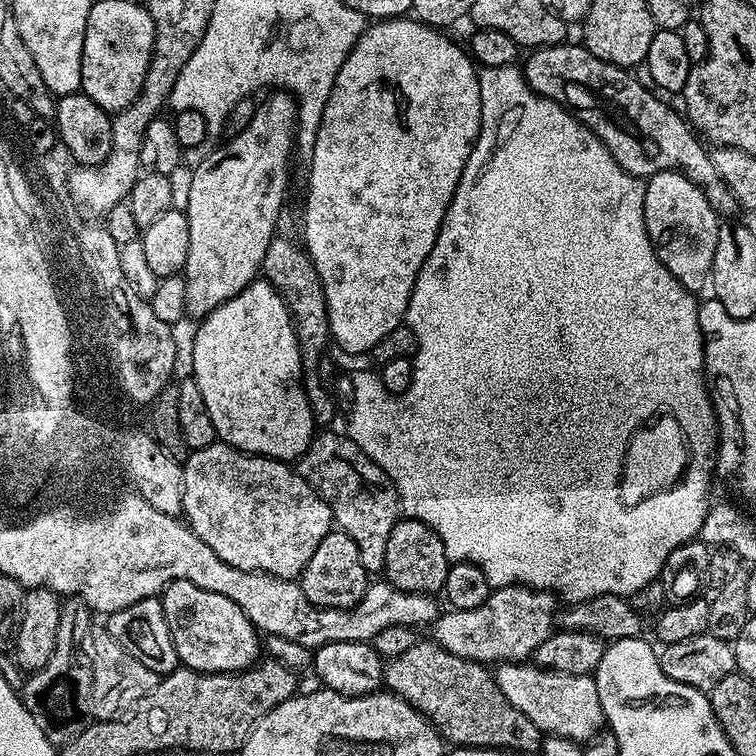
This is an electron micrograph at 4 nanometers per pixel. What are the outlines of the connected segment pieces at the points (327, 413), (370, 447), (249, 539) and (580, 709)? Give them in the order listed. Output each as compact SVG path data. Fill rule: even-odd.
M277 234L272 237L270 246L266 246L266 258L262 269L263 279L274 286L274 290L284 299L284 305L292 316L292 325L296 331L296 341L300 351L300 371L304 382L304 393L312 411L312 423L316 426L332 426L336 420L337 401L324 385L324 376L320 373L320 359L324 356L332 340L330 318L326 306L326 294L320 281L314 262L308 257L307 247L303 243L291 240L288 236Z
M519 67L485 68L479 77L482 102L480 133L444 215L434 250L430 250L426 262L422 262L422 270L418 270L408 303L406 324L416 336L412 385L400 396L372 396L363 382L357 383L350 401L352 421L346 434L390 478L396 487L403 515L430 526L430 530L442 538L449 561L473 564L493 589L522 584L525 588L551 592L568 604L602 594L631 598L646 586L646 582L659 577L672 550L700 536L700 528L710 507L708 491L712 488L712 480L714 484L718 429L716 409L712 407L710 388L704 375L704 335L700 333L698 322L700 304L697 297L688 292L686 286L666 270L666 266L662 266L652 239L646 234L645 181L622 170L604 143L568 109L539 96L525 82ZM663 412L680 423L688 443L688 467L682 477L682 507L678 510L678 518L634 518L628 516L628 508L620 501L624 455L637 428Z
M217 442L197 448L183 461L184 477L182 478L182 516L189 528L222 562L230 562L230 566L238 566L238 570L250 570L251 572L265 572L271 576L280 576L283 580L296 580L300 573L303 572L306 562L314 558L314 550L318 550L318 545L322 543L322 538L326 538L328 532L333 531L334 521L332 511L327 502L324 501L312 487L301 478L300 473L295 467L289 466L283 460L272 460L268 456L253 456L250 452L241 452L239 448L232 448L229 444Z
M504 662L495 669L496 685L510 698L510 706L518 706L534 726L540 728L541 733L550 736L570 738L577 742L587 742L597 736L605 727L602 702L598 698L598 686L592 676L575 676L574 674L562 674L551 672L545 668L538 668L531 662Z

